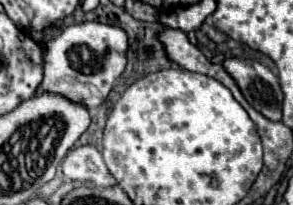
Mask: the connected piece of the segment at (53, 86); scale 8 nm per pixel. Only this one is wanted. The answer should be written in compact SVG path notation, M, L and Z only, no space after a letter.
M76 23L62 31L60 39L44 45L44 79L34 95L56 93L72 103L82 103L86 109L94 109L104 103L112 91L114 81L126 67L128 37L120 27L102 23Z

